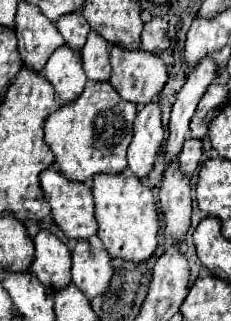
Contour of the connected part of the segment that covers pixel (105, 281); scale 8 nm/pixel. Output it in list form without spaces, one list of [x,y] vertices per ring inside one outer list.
[[[97,237],[77,239],[71,257],[73,257],[73,265],[71,265],[73,283],[89,299],[93,299],[95,295],[103,295],[113,275],[111,259],[109,253],[105,253],[103,243]]]

